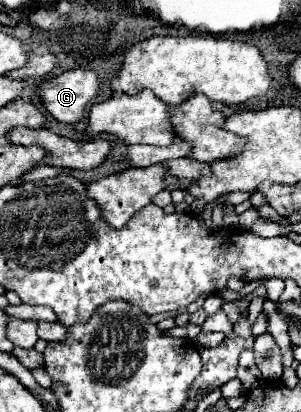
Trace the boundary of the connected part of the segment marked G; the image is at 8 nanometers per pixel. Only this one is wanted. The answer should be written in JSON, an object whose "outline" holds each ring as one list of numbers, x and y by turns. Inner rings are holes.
{"outline":[[68,70,38,86,44,108,60,122,78,124,84,120,86,108,96,100,100,80,94,70]]}

